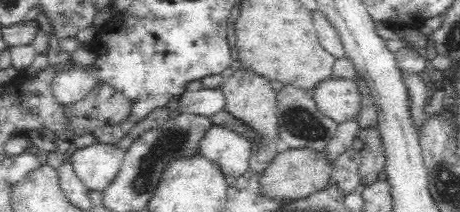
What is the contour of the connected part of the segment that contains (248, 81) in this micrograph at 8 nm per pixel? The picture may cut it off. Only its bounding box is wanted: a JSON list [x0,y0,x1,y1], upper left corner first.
[220,66,278,172]

